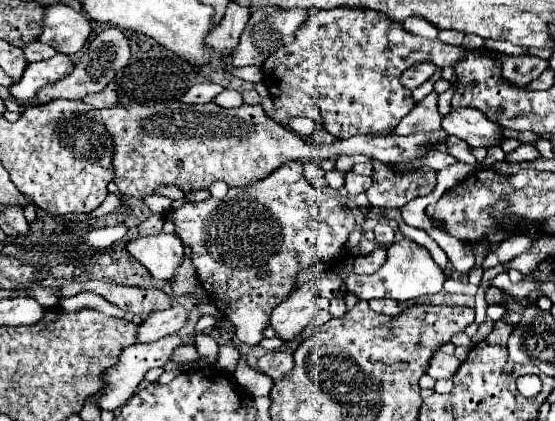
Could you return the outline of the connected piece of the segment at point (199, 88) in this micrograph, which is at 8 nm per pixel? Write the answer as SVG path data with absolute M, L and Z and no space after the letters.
M198 83L198 85L192 85L186 91L182 101L186 101L186 103L208 103L216 95L220 95L222 91L224 91L222 85L216 85L216 83Z

